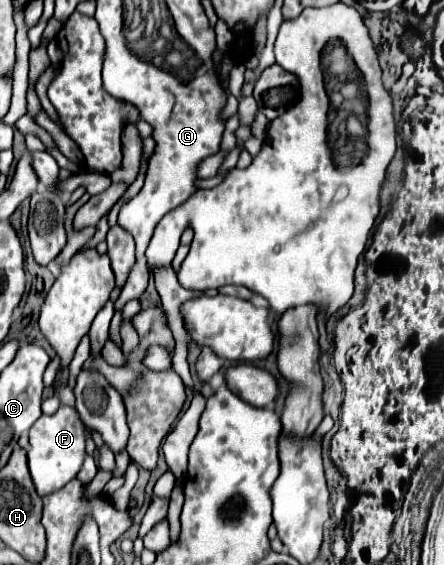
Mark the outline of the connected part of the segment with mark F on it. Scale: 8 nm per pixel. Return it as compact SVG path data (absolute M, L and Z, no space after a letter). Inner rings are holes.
M61 404L53 416L41 416L29 430L29 470L39 496L47 496L71 482L81 470L85 456L85 424L79 414Z

